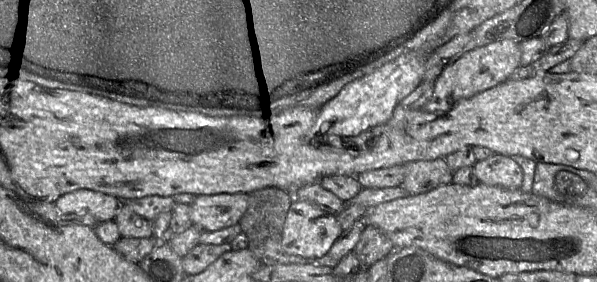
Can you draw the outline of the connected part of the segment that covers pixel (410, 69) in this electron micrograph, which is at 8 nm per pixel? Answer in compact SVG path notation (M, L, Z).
M413 50L404 51L373 72L347 84L319 110L314 126L308 131L308 142L342 148L344 139L341 137L356 136L386 123L392 117L395 107L422 82L427 56Z

